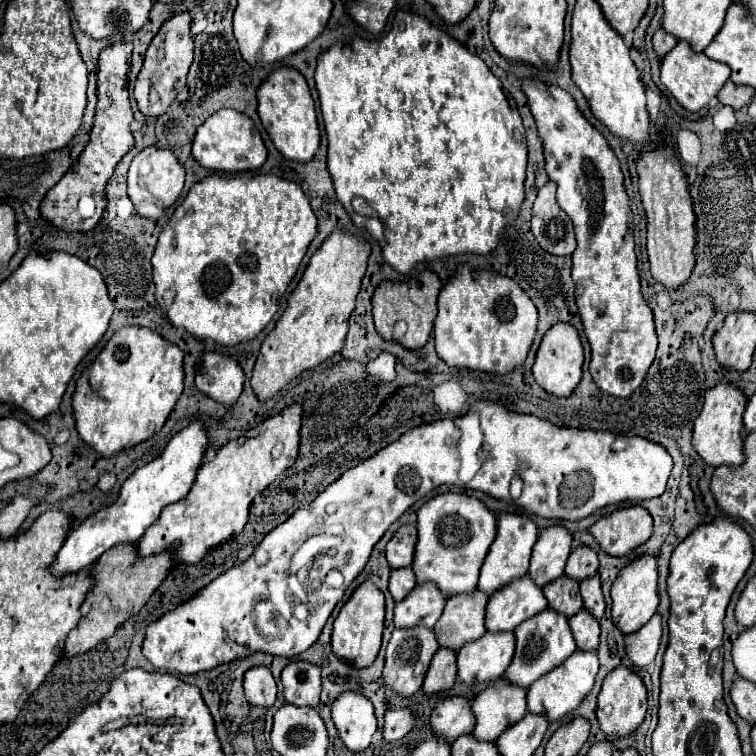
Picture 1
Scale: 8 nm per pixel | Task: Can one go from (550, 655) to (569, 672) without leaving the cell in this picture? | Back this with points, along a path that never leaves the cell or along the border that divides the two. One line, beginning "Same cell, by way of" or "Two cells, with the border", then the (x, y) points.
Two cells, with the border (527, 690), (536, 681), (539, 681), (539, 678), (562, 666), (563, 662), (566, 662), (567, 658), (570, 658), (571, 654), (577, 651)

